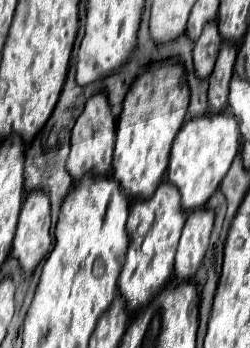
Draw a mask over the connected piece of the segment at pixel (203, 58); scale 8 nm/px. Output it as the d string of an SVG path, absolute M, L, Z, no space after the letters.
M211 21L205 25L199 41L193 47L193 61L195 61L195 73L199 79L205 79L211 75L215 61L217 61L217 53L219 53L219 45L221 45L221 37L217 31L217 21Z

